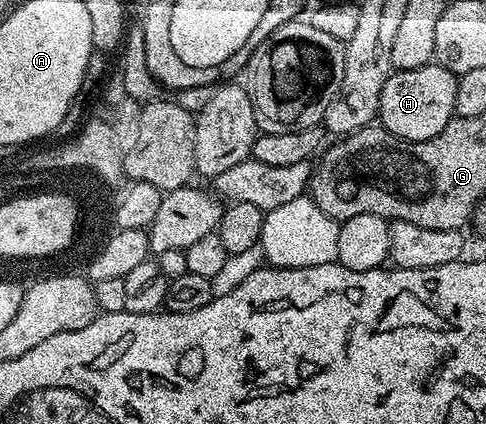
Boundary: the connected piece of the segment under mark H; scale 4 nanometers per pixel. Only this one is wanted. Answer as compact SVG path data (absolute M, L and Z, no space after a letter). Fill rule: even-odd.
M438 62L417 66L417 70L395 70L381 90L378 123L402 140L421 142L441 134L455 116L458 75Z

